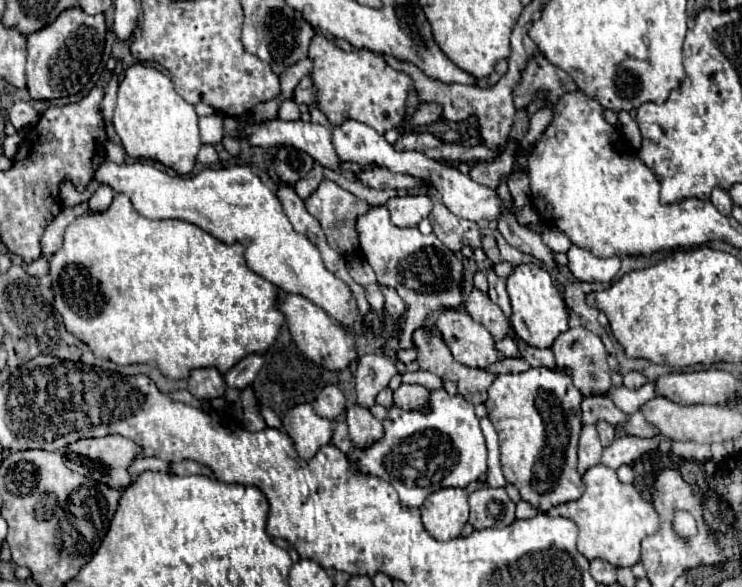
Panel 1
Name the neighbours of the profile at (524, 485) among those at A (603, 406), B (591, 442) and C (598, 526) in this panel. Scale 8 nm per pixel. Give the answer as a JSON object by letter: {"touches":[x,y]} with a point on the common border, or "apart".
{"A":{"touches":[580,411]},"B":{"touches":[576,451]},"C":{"touches":[571,500]}}

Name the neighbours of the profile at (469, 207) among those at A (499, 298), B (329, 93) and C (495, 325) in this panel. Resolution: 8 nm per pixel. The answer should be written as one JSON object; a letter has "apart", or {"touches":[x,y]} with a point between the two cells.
{"A":"apart","B":{"touches":[362,122]},"C":"apart"}

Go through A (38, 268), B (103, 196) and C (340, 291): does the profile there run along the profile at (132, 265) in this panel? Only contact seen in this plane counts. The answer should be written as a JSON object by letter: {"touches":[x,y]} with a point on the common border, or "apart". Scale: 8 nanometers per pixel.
{"A":{"touches":[48,267]},"B":{"touches":[107,206]},"C":{"touches":[201,229]}}

